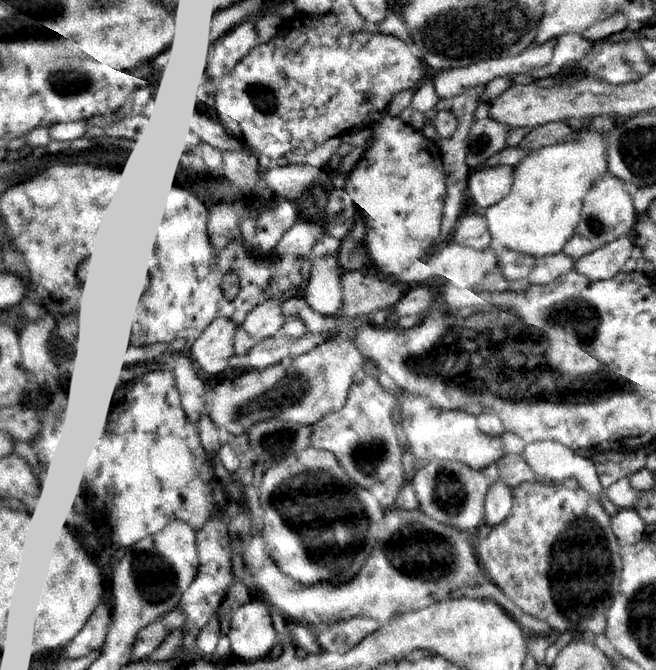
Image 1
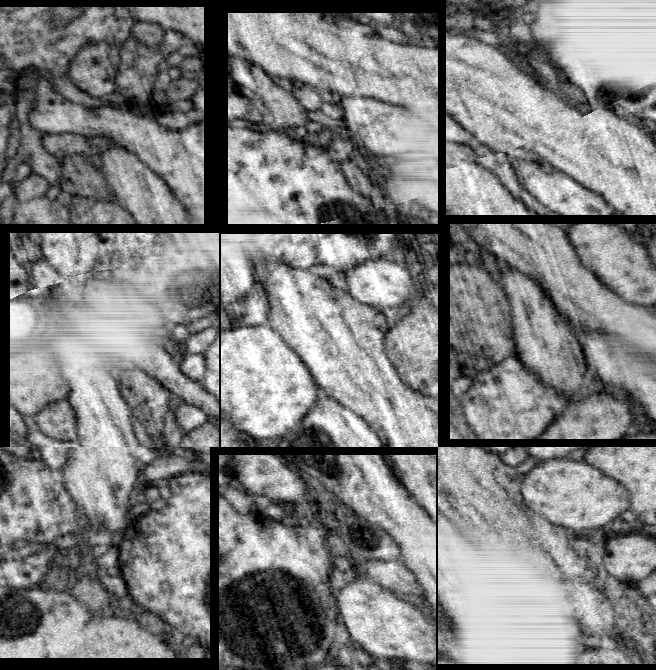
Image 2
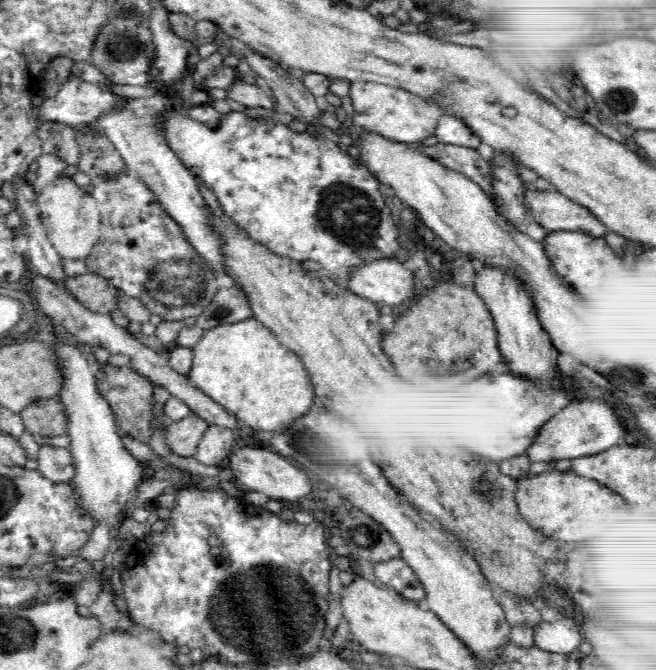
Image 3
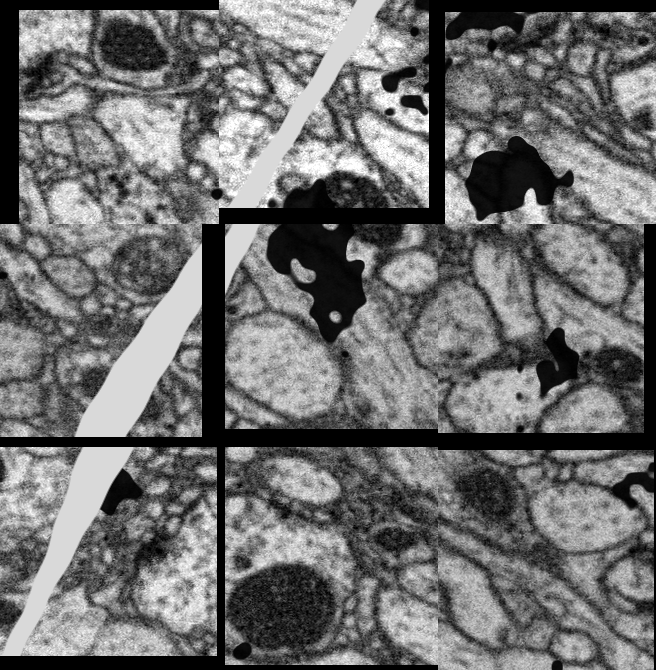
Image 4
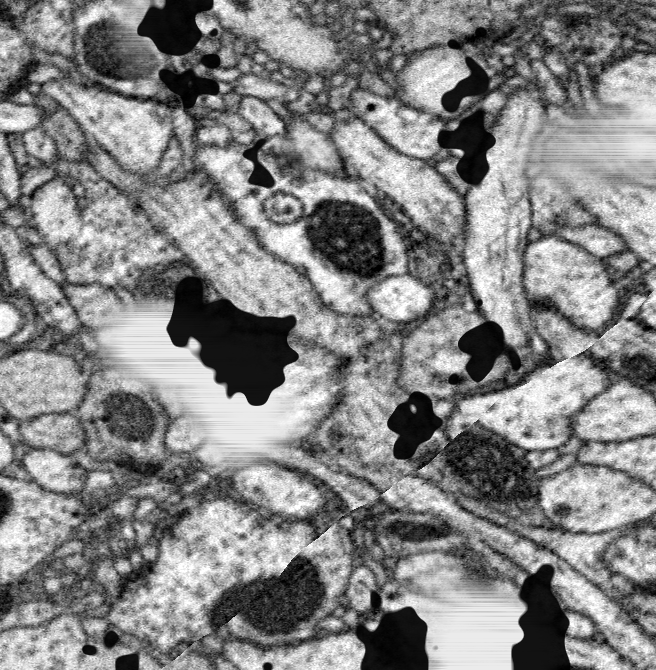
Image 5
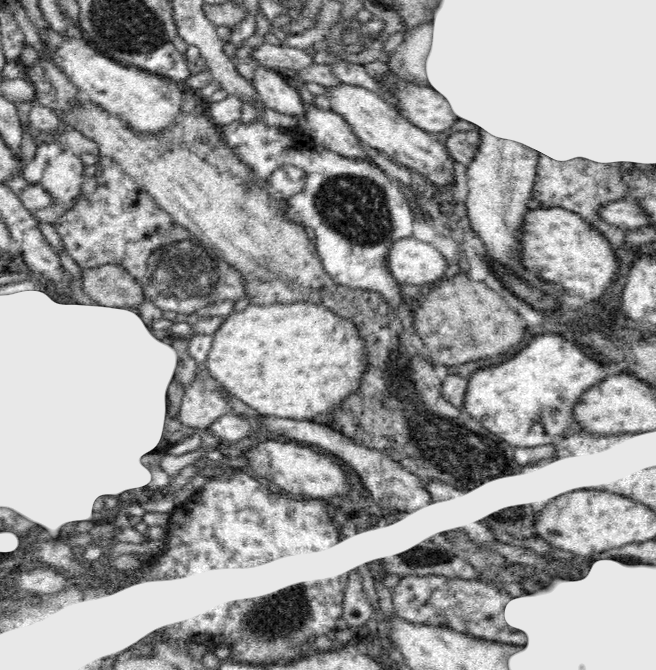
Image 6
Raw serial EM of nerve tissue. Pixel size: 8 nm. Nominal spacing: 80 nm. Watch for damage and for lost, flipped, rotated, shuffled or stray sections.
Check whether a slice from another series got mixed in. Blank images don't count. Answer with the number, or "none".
1

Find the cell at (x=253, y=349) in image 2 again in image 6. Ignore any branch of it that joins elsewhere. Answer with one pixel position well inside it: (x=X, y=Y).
(x=287, y=361)

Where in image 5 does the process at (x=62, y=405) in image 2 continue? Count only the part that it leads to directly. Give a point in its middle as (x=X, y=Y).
(x=62, y=432)

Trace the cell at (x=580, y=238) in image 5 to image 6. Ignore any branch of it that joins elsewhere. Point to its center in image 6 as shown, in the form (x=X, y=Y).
(x=626, y=215)

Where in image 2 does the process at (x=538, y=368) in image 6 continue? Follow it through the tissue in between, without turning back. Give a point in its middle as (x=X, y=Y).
(x=509, y=407)

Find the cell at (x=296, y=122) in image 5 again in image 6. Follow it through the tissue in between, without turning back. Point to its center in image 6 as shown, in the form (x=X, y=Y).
(x=329, y=129)

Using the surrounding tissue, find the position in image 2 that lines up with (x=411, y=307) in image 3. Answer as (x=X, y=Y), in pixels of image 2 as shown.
(x=423, y=313)

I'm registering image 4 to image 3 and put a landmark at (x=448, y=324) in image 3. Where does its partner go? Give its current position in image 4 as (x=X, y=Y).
(x=442, y=313)

